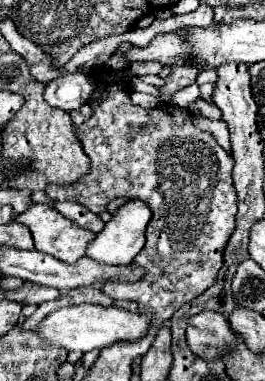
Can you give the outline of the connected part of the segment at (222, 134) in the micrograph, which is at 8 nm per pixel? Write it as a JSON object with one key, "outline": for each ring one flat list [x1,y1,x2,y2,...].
{"outline":[[194,116,194,120,198,122,196,126,202,126,204,130,208,130,210,134,214,134,214,140,222,146,222,148,228,148,230,150,230,138,228,138,228,126,226,122,212,122,212,120,206,120,202,116]]}

